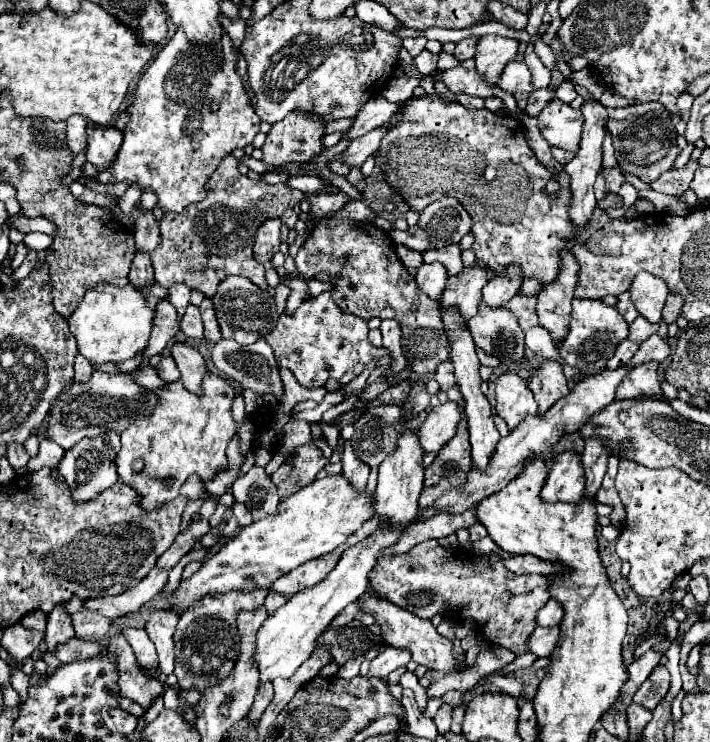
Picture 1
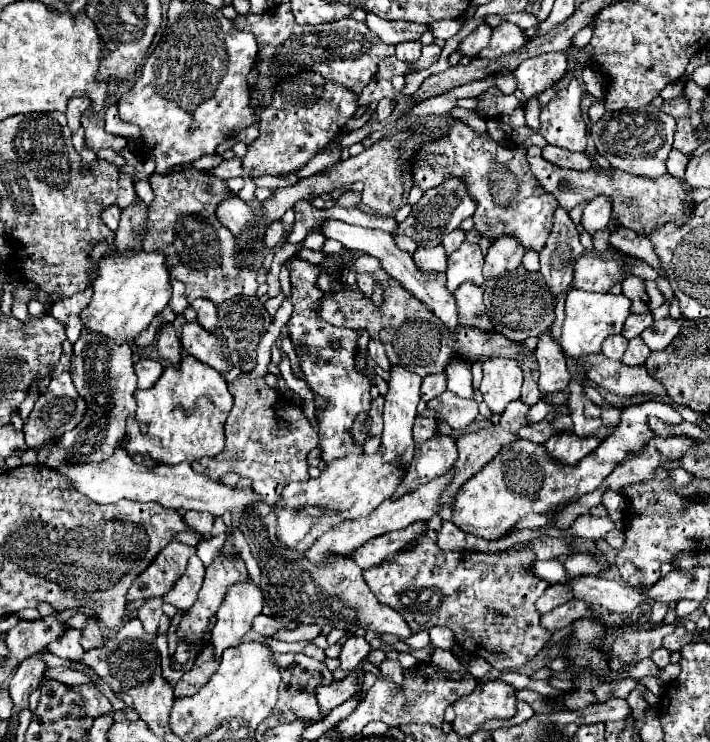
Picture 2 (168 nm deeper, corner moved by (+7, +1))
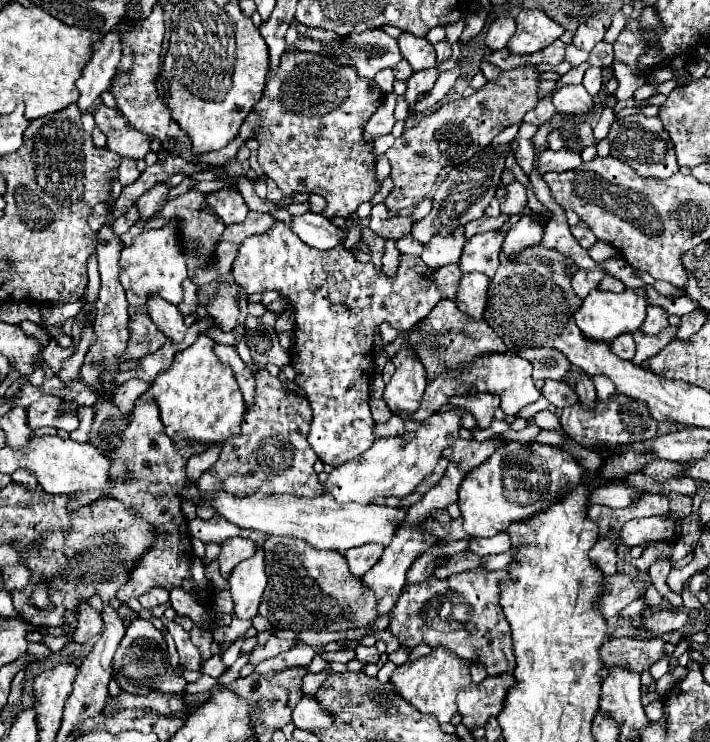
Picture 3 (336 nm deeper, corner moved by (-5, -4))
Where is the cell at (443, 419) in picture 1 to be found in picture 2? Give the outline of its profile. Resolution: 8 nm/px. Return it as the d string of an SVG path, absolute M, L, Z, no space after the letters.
M450 390L432 398L428 408L440 412L442 420L446 420L454 430L466 430L478 416L478 402L474 398L458 398Z

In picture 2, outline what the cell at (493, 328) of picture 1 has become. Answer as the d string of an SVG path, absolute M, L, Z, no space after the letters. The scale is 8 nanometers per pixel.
M464 282L456 288L454 298L458 306L458 322L462 326L476 326L480 330L492 330L492 322L486 316L486 308L482 302L482 292L484 290L472 282Z

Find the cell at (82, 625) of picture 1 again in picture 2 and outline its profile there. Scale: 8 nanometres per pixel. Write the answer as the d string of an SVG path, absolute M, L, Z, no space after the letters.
M66 630L62 636L58 636L54 642L50 642L46 646L46 650L64 660L80 662L82 654L84 654L84 650L80 646L80 630Z

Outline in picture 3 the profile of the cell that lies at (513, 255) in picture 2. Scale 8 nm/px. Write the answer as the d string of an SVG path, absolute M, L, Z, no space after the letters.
M522 215L520 221L508 229L502 251L512 259L522 249L540 243L540 239L542 239L542 225L536 223L530 215Z

